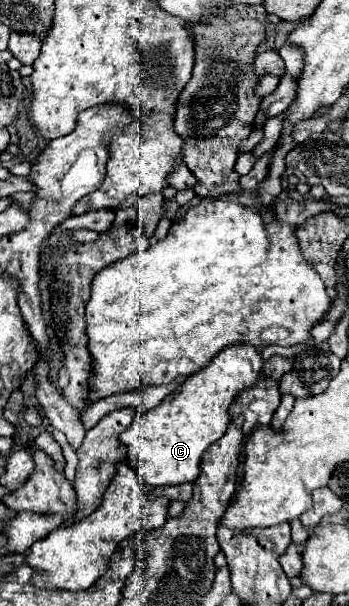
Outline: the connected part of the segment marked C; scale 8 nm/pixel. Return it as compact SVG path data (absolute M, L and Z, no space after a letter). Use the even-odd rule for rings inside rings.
M249 344L227 346L211 360L211 364L205 370L201 370L195 376L189 376L173 394L165 396L165 400L157 408L137 414L135 424L131 424L123 434L119 434L119 442L127 446L128 464L137 470L141 482L149 486L175 486L175 484L193 482L199 476L201 454L225 434L230 424L231 419L227 411L231 402L243 388L257 382L261 374L261 366L263 366L263 358L253 346Z

